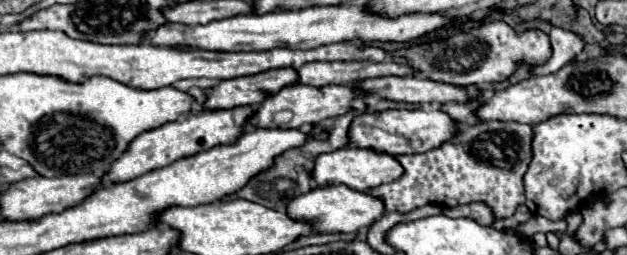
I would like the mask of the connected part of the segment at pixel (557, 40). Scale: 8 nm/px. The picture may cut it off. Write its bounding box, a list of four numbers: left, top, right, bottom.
[530,27,584,75]

